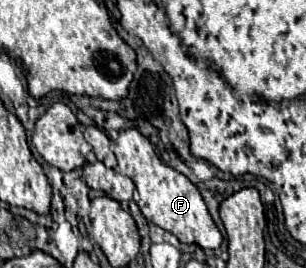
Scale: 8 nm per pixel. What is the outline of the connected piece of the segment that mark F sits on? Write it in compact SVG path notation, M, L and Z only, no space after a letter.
M125 129L119 133L117 141L113 141L111 147L119 161L119 171L131 177L137 187L139 193L137 205L147 221L173 233L181 243L195 243L201 249L213 249L213 251L219 249L223 235L213 223L199 189L185 175L165 165L157 157L151 141L145 135L141 135L137 129Z

